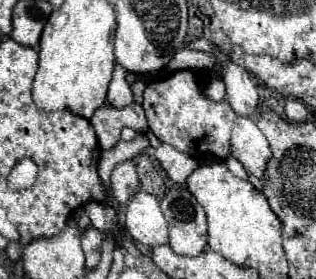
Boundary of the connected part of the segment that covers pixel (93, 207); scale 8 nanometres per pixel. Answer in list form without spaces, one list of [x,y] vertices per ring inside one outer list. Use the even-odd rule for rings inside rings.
[[[92,201],[92,203],[84,205],[84,211],[88,213],[88,217],[90,217],[90,221],[92,221],[92,227],[96,227],[96,229],[102,231],[102,221],[106,221],[104,205],[98,203],[98,201]]]

